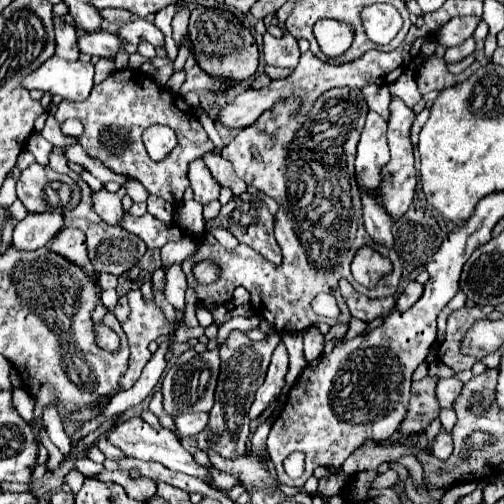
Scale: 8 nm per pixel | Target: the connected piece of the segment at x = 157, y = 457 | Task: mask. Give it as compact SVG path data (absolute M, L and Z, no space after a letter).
M129 418L125 422L121 422L119 426L115 426L111 432L107 432L107 440L117 446L121 452L125 452L127 456L133 456L133 458L139 458L139 460L151 460L151 462L161 462L163 466L167 466L169 470L177 470L177 472L183 472L183 474L189 474L189 476L195 476L195 478L201 478L203 482L207 482L211 488L215 490L221 490L209 476L209 470L205 466L199 466L195 462L195 458L179 444L179 438L161 428L161 430L155 430L151 428L149 424L145 424L141 418Z

